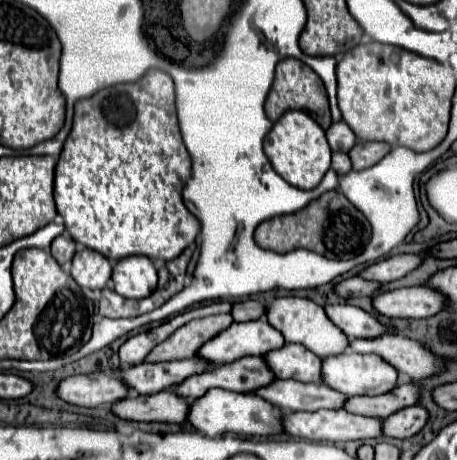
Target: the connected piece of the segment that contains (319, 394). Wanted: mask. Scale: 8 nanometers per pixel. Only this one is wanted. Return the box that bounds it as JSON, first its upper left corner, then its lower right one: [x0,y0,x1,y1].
[253,379,347,411]

